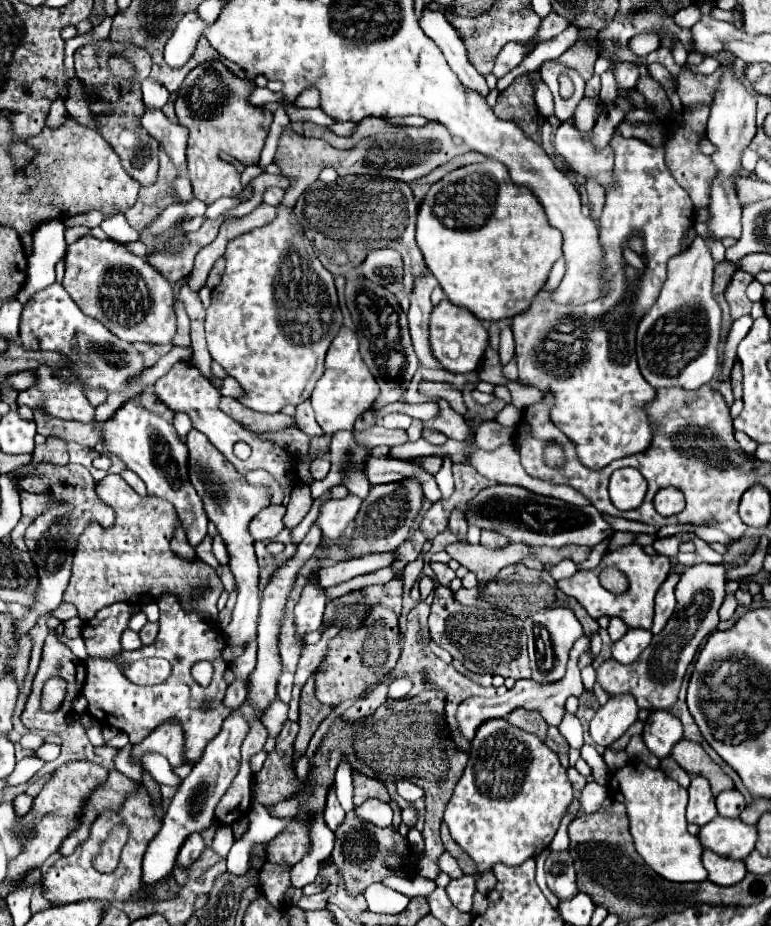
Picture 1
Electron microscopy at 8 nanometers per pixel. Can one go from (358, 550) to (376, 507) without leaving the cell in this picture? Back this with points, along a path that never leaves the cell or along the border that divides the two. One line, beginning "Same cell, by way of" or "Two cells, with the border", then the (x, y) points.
Same cell, by way of (373, 531)

